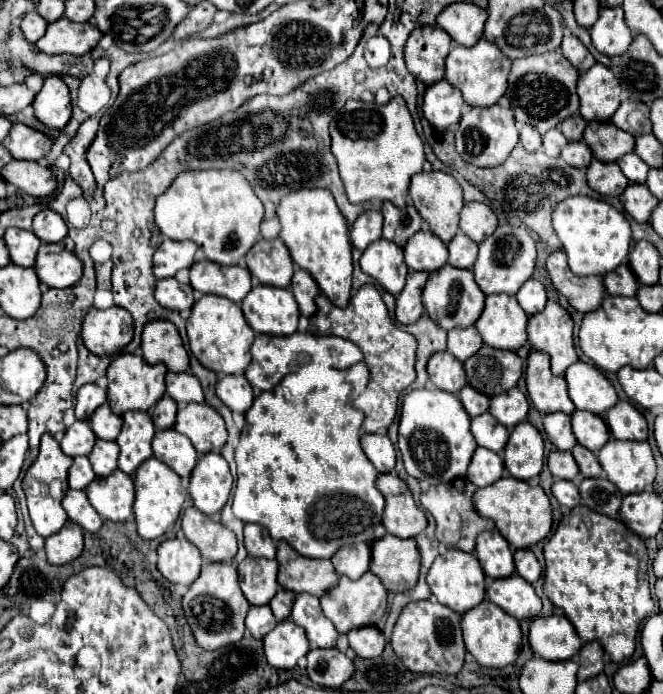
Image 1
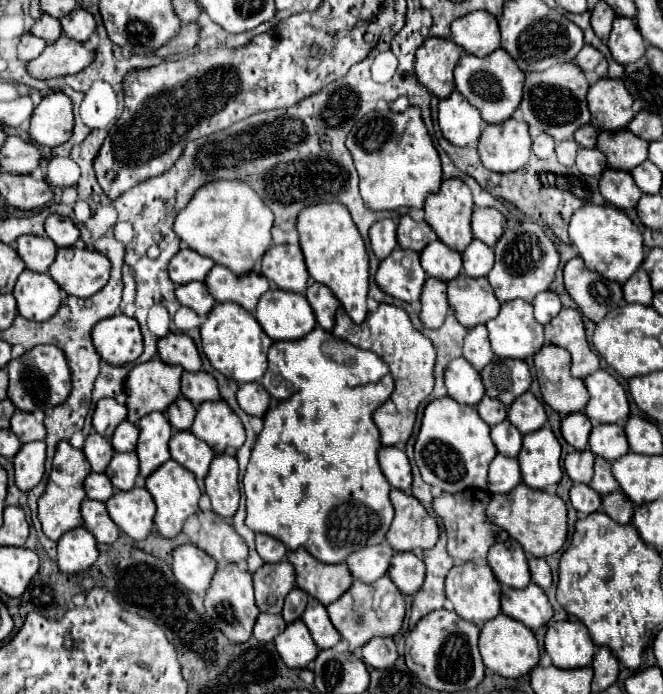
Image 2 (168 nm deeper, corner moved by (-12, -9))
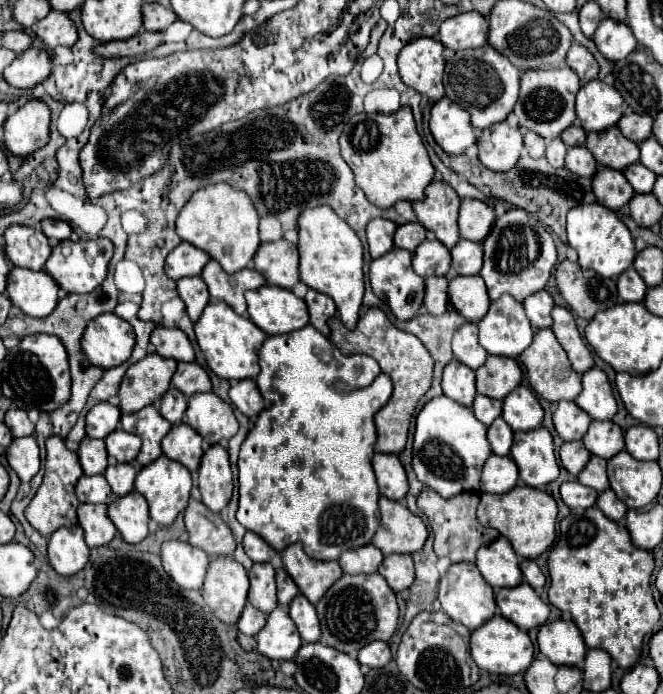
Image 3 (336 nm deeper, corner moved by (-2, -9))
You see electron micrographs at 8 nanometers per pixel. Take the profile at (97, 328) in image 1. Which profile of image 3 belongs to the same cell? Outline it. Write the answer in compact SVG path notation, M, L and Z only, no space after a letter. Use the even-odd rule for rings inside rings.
M100 314L94 318L82 336L82 350L86 358L104 370L126 362L134 348L132 326L116 314Z

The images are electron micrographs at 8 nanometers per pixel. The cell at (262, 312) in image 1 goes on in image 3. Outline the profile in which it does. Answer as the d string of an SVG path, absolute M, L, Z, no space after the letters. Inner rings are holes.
M264 284L246 292L248 316L266 334L286 334L308 324L306 302L292 290Z

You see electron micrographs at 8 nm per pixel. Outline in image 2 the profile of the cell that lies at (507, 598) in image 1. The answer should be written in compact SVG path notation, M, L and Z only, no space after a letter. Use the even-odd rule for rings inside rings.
M532 582L522 590L506 588L502 592L502 612L514 620L520 620L530 630L548 624L554 614L544 590Z

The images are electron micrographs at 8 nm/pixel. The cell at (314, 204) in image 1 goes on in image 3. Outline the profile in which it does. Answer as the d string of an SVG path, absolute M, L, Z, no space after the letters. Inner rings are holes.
M318 206L304 210L298 218L298 250L300 250L300 280L330 296L336 302L338 316L348 330L356 328L358 312L364 296L364 272L362 272L362 242L348 224L334 214L330 206Z

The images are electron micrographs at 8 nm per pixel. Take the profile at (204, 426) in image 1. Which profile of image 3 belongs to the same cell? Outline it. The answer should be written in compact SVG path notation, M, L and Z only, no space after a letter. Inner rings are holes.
M214 392L190 396L184 422L192 426L208 446L230 440L238 432L238 420L232 406Z

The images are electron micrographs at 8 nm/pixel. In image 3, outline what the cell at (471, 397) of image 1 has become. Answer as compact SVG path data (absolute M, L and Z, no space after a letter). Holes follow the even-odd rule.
M478 394L476 400L474 400L474 406L472 406L472 412L482 424L490 426L502 414L502 402Z

